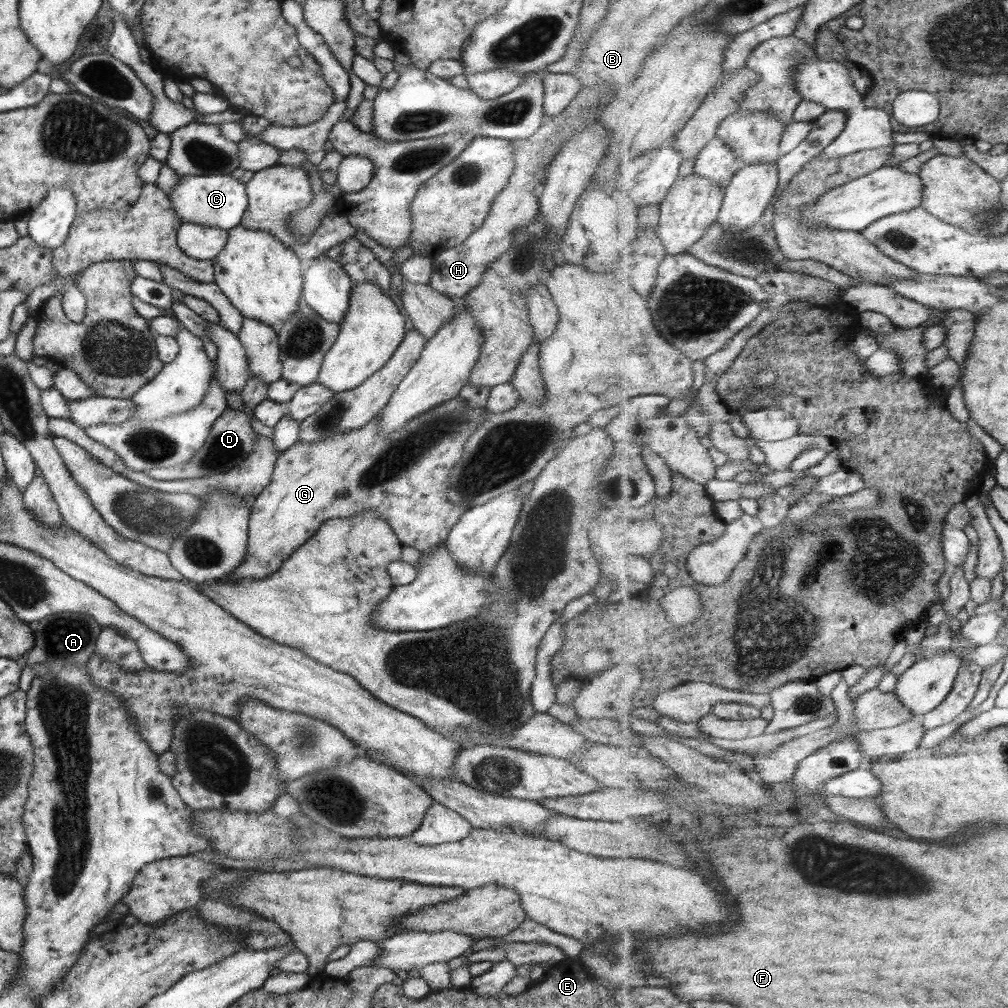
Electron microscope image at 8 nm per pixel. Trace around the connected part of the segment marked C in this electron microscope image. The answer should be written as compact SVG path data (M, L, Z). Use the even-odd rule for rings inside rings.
M229 174L181 175L168 194L177 220L198 224L205 228L228 231L240 224L247 206L244 185Z

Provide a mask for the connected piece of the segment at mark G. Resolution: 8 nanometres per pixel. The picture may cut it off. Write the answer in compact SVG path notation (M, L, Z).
M459 395L451 398L451 400L438 404L436 407L431 407L427 412L423 412L419 416L415 416L413 420L407 420L403 426L395 428L388 433L384 433L377 424L377 417L369 420L367 424L355 430L343 431L342 433L335 433L334 435L323 437L315 442L301 442L295 441L290 448L278 454L275 461L274 471L271 475L269 484L257 495L252 501L250 508L250 515L248 516L248 539L247 548L245 550L245 557L243 562L223 581L239 582L241 579L262 579L272 572L277 572L277 569L283 564L283 561L288 560L288 557L299 548L310 536L315 534L315 531L320 527L320 524L329 519L348 518L360 514L364 510L372 510L378 518L380 518L397 537L399 544L402 546L411 546L415 550L426 551L430 548L435 548L437 544L443 543L451 527L459 520L459 517L466 511L463 507L456 507L451 504L446 497L446 484L448 476L451 474L451 469L459 462L463 454L464 444L470 438L471 433L475 429L479 429L479 425L485 421L485 408L475 408L469 406Z

